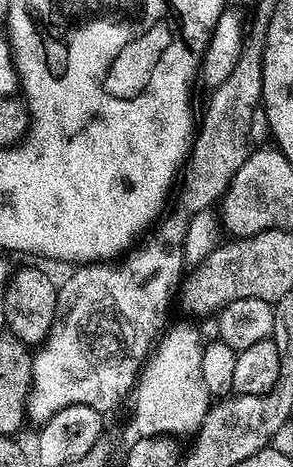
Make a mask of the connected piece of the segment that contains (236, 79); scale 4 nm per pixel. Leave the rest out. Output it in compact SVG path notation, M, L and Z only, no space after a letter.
M259 25L246 26L241 59L237 59L237 67L233 67L229 79L225 79L225 83L210 94L211 102L207 105L207 114L200 125L198 122L197 132L185 162L183 176L186 178L183 181L183 190L179 193L179 202L171 214L168 212L154 226L150 234L152 237L140 249L132 248L118 263L80 264L76 268L79 270L64 285L58 286L59 313L55 317L55 326L51 328L50 336L34 354L31 362L31 394L27 397L27 413L32 422L35 420L39 421L38 423L46 423L65 407L74 405L84 405L100 415L107 415L110 409L117 408L126 397L128 400L129 394L136 388L136 382L147 364L149 354L168 324L167 308L171 305L171 296L174 295L185 271L183 244L190 220L195 213L211 209L214 201L216 204L222 198L231 186L233 175L237 175L237 171L241 171L241 167L247 162L247 136L251 133L251 124L255 121L255 113L257 117L260 112L263 100L263 52L266 42L267 33L259 29Z

